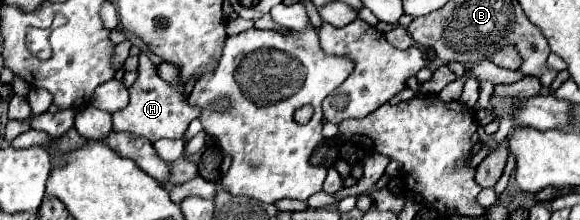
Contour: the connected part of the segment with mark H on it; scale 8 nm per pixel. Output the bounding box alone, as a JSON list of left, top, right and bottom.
[114,52,200,142]

